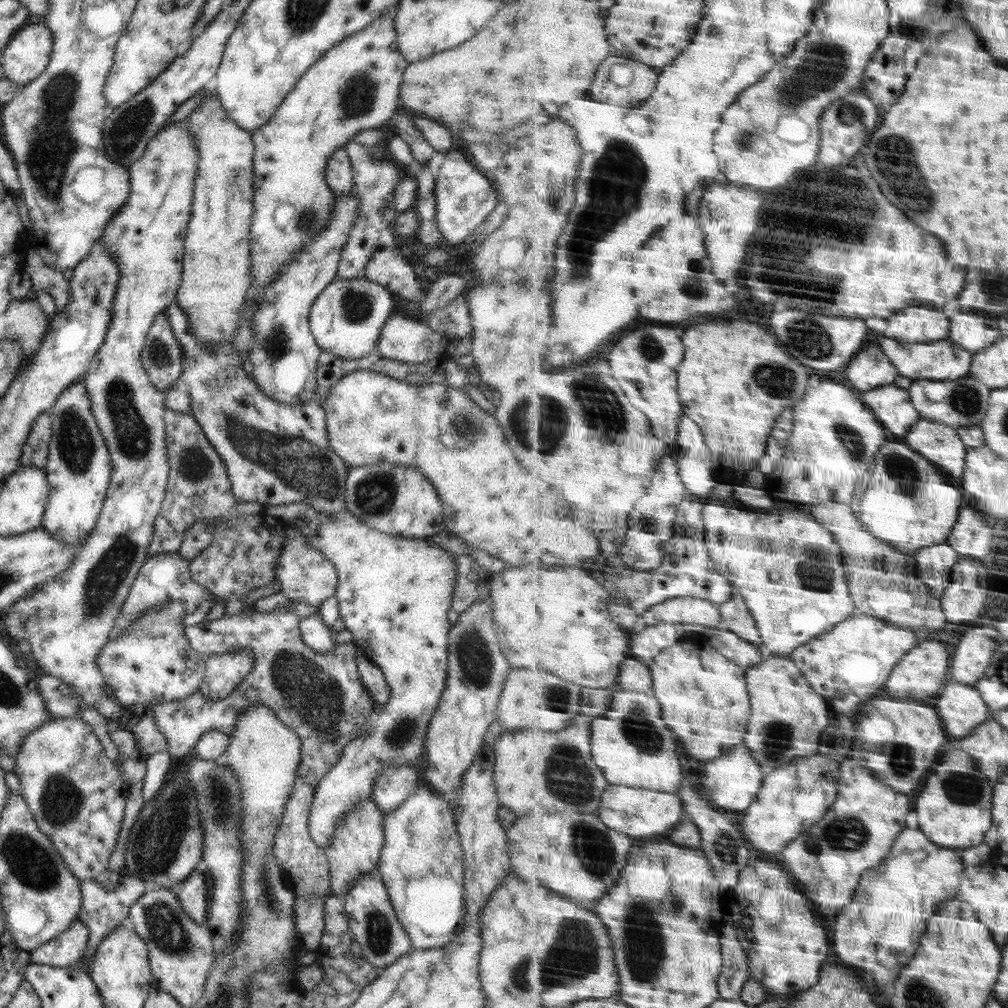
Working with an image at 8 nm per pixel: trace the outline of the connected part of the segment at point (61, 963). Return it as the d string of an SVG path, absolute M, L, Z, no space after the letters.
M76 920L55 939L29 950L29 957L34 964L66 968L78 964L87 947L89 930L85 924Z

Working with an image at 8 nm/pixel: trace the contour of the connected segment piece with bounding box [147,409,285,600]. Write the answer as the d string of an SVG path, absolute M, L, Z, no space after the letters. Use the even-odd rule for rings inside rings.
M170 409L163 416L166 428L166 454L170 466L166 494L162 502L161 510L156 516L151 543L149 544L147 557L156 554L178 553L186 530L194 526L196 522L202 522L210 526L212 535L211 543L190 562L190 571L193 581L199 584L206 592L209 592L216 600L222 598L243 599L255 588L262 588L272 583L276 576L276 563L282 544L285 544L285 525L280 522L277 526L267 523L264 513L261 515L240 515L236 511L236 498L232 494L231 482L227 470L222 463L220 455L205 437L193 415L179 413Z

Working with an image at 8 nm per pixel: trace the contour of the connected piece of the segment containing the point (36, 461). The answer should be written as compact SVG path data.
M47 412L39 414L32 424L30 434L22 445L21 466L45 468L49 455L49 442L52 438L51 420Z

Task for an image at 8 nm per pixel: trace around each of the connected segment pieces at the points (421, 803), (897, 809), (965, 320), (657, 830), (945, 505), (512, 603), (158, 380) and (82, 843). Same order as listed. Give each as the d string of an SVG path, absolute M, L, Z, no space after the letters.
M418 785L415 791L393 811L384 812L384 844L377 862L376 875L384 883L396 916L414 949L442 948L464 924L465 872L463 850L452 810L433 788Z
M848 758L841 763L841 770L839 795L831 810L808 834L800 835L784 849L784 862L828 916L852 902L862 874L887 860L900 834L908 828L906 816L912 810L908 794L881 781L860 761Z
M972 312L954 316L951 319L951 328L952 340L973 353L990 348L1004 337L996 318Z
M612 784L604 793L598 815L610 828L642 838L672 832L680 824L682 814L685 814L684 807L683 797L676 793Z
M890 442L880 450L870 476L864 478L851 506L854 508L858 520L862 520L870 532L878 534L878 538L898 546L902 552L914 554L923 548L949 542L950 535L960 520L962 500L964 500L962 492L942 478L938 468L930 462L927 456L912 450L908 444Z
M562 566L562 568L542 568L541 570L530 570L530 572L538 572L534 576L528 576L528 568L506 568L500 572L491 575L491 591L490 601L492 602L492 612L494 615L494 630L497 639L499 640L500 648L507 658L507 661L514 668L545 668L550 672L564 676L576 684L581 684L583 687L590 688L610 688L617 684L617 680L621 675L621 667L623 662L631 655L632 638L628 638L626 630L622 630L614 618L610 614L610 592L606 590L602 584L598 584L592 574L584 568L578 566Z
M164 310L149 328L140 358L149 381L162 392L167 391L182 374L183 348L177 342Z
M59 717L43 722L25 736L16 753L15 775L20 779L21 794L38 828L52 841L68 870L79 880L96 880L108 871L108 858L117 842L128 793L122 772L121 764L106 757L92 728L81 718Z

